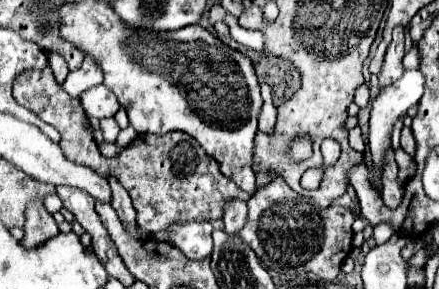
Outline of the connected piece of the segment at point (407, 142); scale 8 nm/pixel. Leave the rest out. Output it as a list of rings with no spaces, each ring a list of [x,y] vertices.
[[[409,127],[401,129],[401,149],[409,155],[415,153],[415,139],[413,139],[413,133],[411,133]]]

